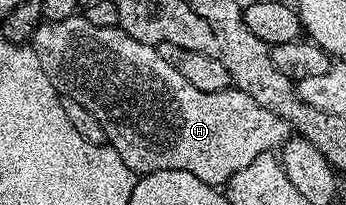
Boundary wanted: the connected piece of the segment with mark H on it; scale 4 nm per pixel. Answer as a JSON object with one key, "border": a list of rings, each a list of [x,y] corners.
{"border":[[[73,17],[54,21],[44,21],[33,33],[31,46],[36,48],[38,61],[42,61],[42,69],[46,77],[60,92],[61,96],[78,101],[98,121],[104,124],[107,146],[113,147],[130,165],[137,176],[149,175],[162,169],[182,169],[186,173],[194,173],[198,181],[206,181],[210,186],[219,188],[227,184],[238,169],[243,169],[267,151],[275,152],[289,138],[290,128],[278,113],[270,113],[270,109],[262,109],[254,97],[246,97],[246,93],[229,89],[218,93],[202,93],[186,81],[186,77],[162,61],[154,47],[142,41],[134,41],[121,31],[119,27],[98,29],[98,25],[90,25],[82,17]]]}

